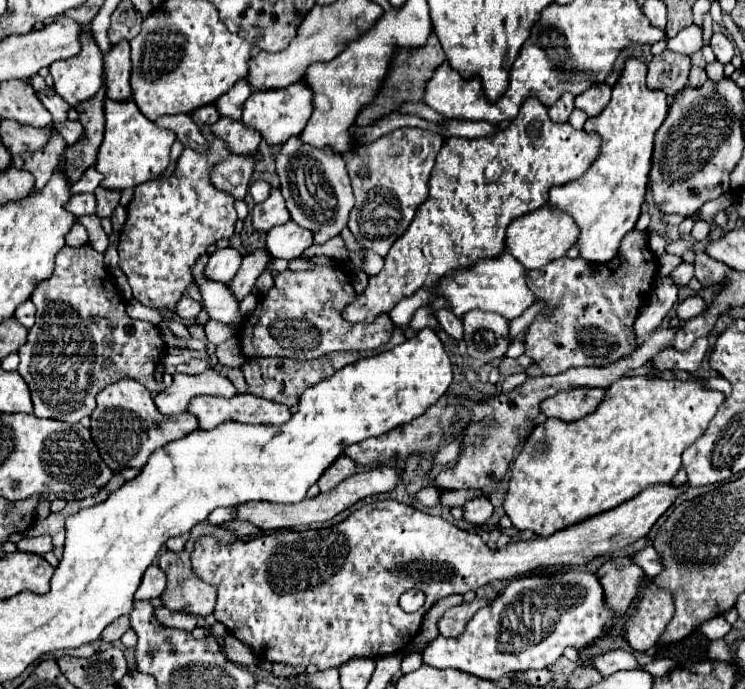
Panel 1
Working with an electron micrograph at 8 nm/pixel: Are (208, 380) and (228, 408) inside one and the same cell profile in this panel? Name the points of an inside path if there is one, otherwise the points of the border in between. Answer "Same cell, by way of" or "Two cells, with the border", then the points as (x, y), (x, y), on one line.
Two cells, with the border (187, 412), (187, 409), (189, 408), (189, 403), (195, 397), (211, 396), (229, 398), (233, 397), (233, 395), (238, 394)

